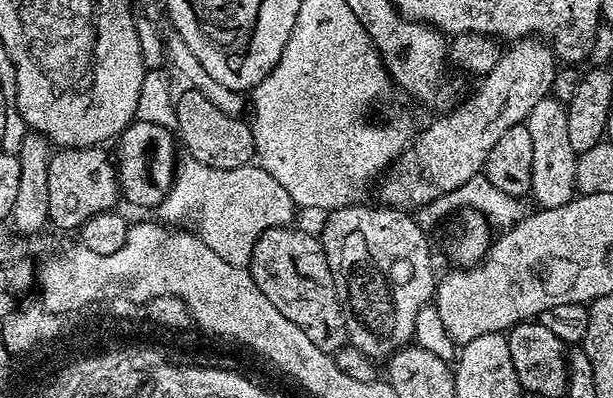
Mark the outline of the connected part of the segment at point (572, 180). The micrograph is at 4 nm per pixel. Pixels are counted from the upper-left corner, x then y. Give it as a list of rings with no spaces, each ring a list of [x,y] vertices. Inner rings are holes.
[[[548,97],[539,100],[535,108],[524,120],[527,132],[531,132],[531,145],[534,158],[531,160],[531,188],[529,194],[537,201],[540,209],[559,208],[559,204],[567,204],[575,196],[577,190],[577,159],[579,155],[571,148],[571,140],[567,137],[566,103],[558,98]]]

